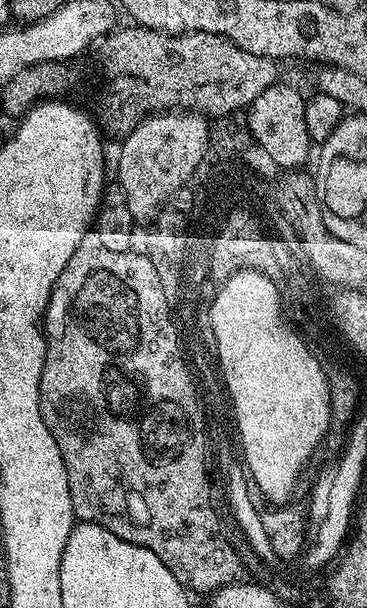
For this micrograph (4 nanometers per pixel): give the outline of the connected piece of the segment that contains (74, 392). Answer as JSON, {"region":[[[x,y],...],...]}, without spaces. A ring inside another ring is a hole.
{"region":[[[85,242],[81,244],[79,250],[72,255],[70,262],[66,262],[66,266],[62,270],[58,282],[52,287],[52,296],[48,300],[48,308],[44,312],[42,321],[44,341],[46,342],[46,362],[44,363],[42,378],[40,379],[40,409],[42,410],[42,418],[50,430],[50,434],[54,434],[54,442],[58,442],[58,450],[62,454],[62,462],[66,466],[66,482],[70,486],[70,502],[72,503],[73,517],[75,517],[77,521],[86,524],[102,526],[106,530],[110,530],[110,534],[114,534],[126,542],[134,542],[138,546],[142,546],[146,550],[158,554],[158,558],[162,558],[162,562],[168,567],[170,574],[174,574],[174,578],[178,578],[178,582],[184,585],[185,589],[188,590],[191,590],[193,586],[202,586],[202,576],[190,576],[190,560],[184,560],[184,558],[212,558],[212,554],[214,554],[214,556],[218,554],[218,546],[222,546],[222,544],[218,544],[218,542],[214,544],[214,542],[210,540],[210,536],[206,538],[204,444],[200,444],[200,416],[229,416],[233,411],[230,407],[230,401],[224,386],[222,362],[218,358],[218,342],[214,338],[214,317],[215,311],[212,304],[208,304],[205,308],[196,308],[196,312],[192,312],[192,316],[184,316],[184,312],[180,312],[180,308],[164,308],[162,284],[159,279],[156,279],[156,273],[153,272],[151,264],[148,264],[146,260],[137,259],[137,256],[117,255],[114,250],[106,250],[106,246],[102,246],[99,242]]]}

